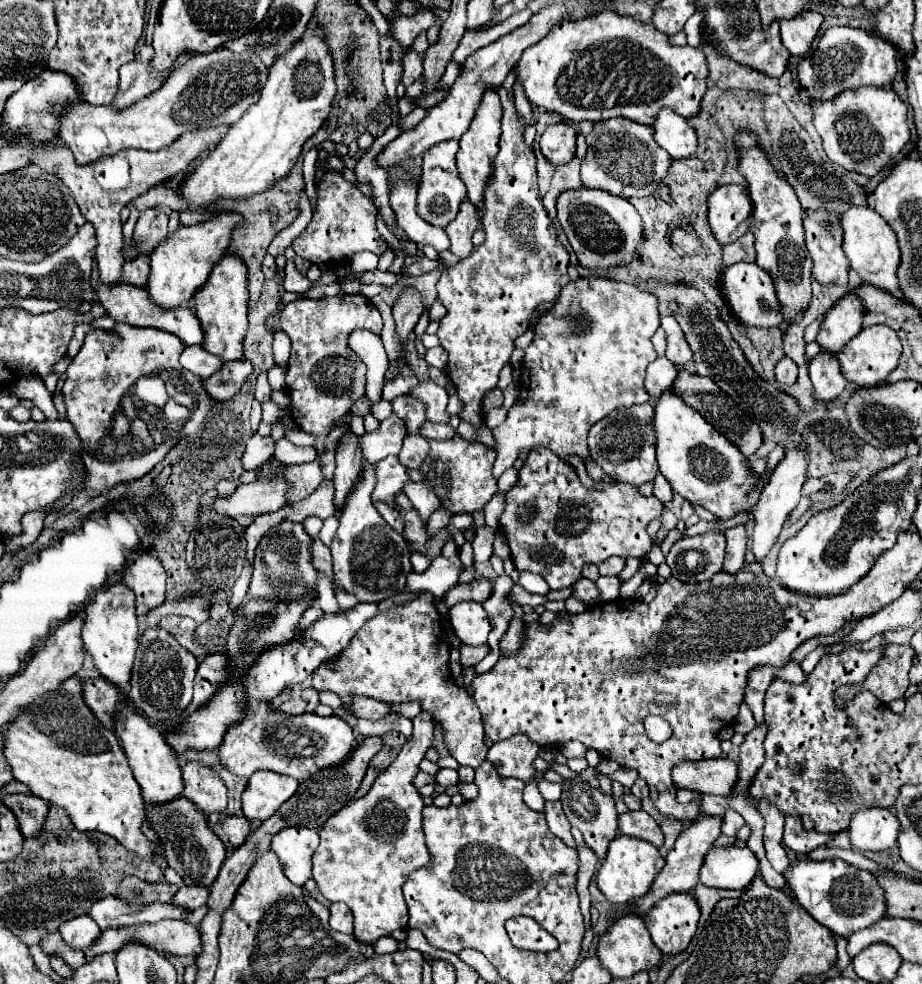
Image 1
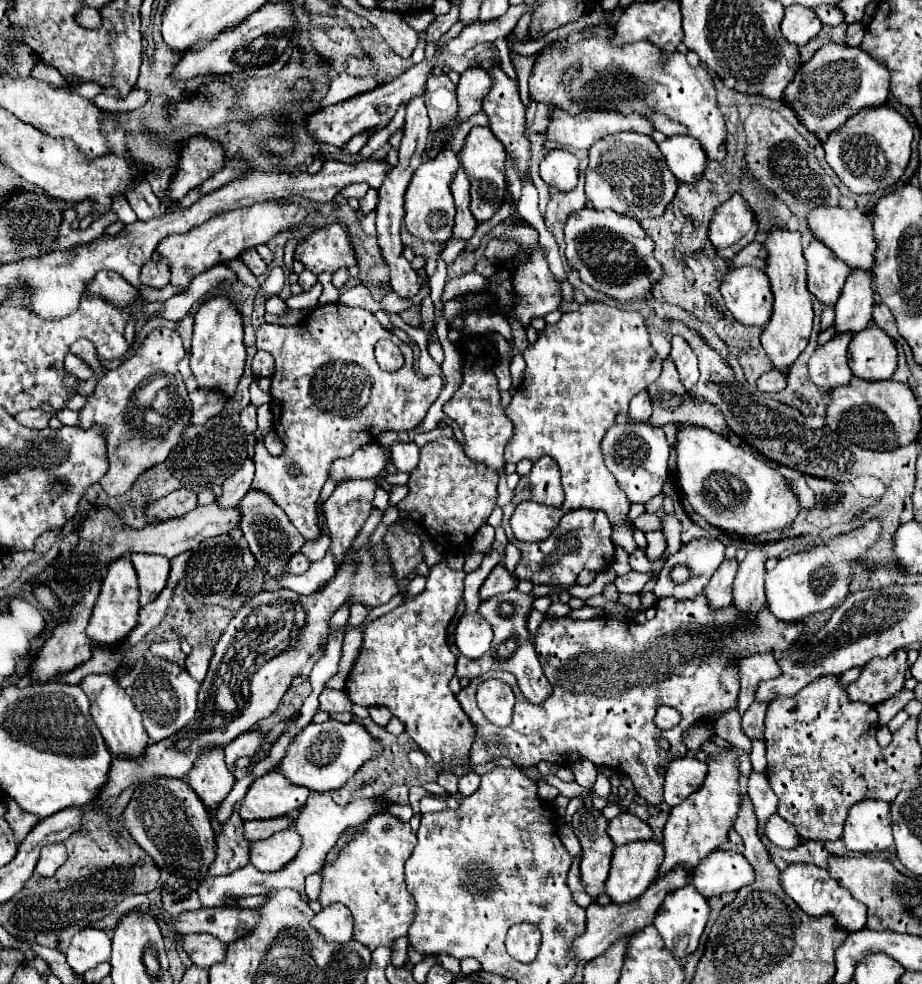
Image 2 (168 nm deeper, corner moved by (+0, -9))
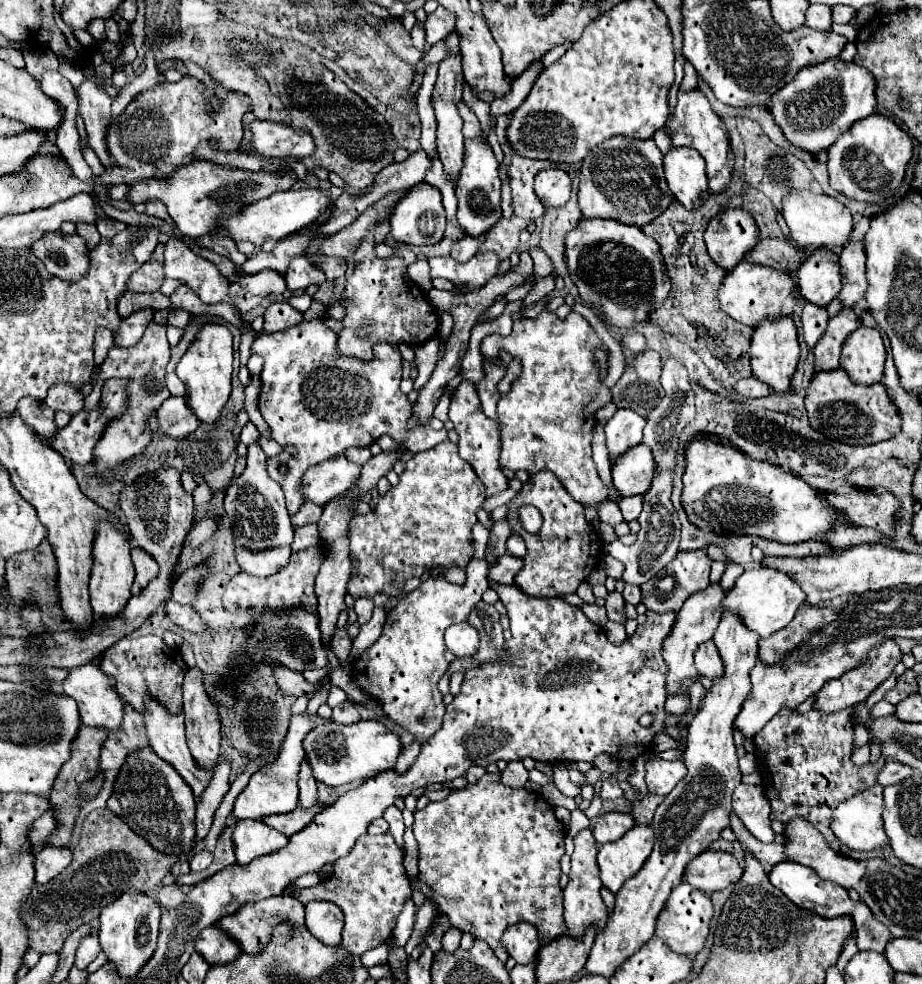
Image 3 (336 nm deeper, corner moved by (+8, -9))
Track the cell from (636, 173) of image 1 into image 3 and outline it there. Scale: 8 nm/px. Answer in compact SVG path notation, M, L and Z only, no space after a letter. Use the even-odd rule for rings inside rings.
M613 136L607 142L601 142L583 160L581 170L579 170L579 178L581 178L581 182L579 182L579 208L581 208L583 218L611 218L611 220L641 228L641 226L653 222L659 214L663 214L667 210L667 206L675 200L667 182L665 182L663 154L655 146L653 140L637 142L631 138Z

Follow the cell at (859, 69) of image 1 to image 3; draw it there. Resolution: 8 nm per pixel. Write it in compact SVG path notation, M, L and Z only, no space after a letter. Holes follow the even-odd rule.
M841 58L807 66L783 90L771 96L769 112L793 146L815 156L827 150L857 120L875 112L875 78L861 66L845 64Z

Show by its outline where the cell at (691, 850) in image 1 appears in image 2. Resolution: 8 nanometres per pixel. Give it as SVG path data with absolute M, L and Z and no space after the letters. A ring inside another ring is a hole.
M675 866L671 872L667 872L665 876L657 878L635 902L627 902L627 906L619 906L615 902L607 904L607 906L599 906L597 902L593 902L589 908L587 908L587 928L585 932L573 942L573 950L577 954L577 960L583 960L583 962L589 962L601 954L605 954L605 950L609 946L613 946L619 938L627 938L633 930L639 930L647 924L653 922L655 918L655 912L659 910L663 898L681 888L681 886L687 886L691 882L691 872L687 872L685 866Z

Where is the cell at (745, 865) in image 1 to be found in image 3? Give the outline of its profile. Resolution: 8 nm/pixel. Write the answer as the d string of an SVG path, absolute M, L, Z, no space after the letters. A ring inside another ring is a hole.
M709 848L687 864L683 880L697 890L703 890L705 894L713 894L737 882L741 874L743 868L733 854Z

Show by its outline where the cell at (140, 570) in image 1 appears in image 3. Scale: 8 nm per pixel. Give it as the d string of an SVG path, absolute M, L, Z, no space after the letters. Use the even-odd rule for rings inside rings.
M133 548L131 550L131 556L133 556L133 564L135 564L135 582L133 582L133 594L139 594L159 572L159 566L155 562L153 556L149 556L145 550L141 548Z

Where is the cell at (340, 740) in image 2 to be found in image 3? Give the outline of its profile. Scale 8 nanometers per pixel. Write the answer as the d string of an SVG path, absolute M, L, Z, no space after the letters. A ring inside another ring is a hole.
M361 720L351 726L331 722L311 730L303 740L303 750L317 782L327 786L343 786L355 780L369 780L379 772L395 768L401 752L401 740L379 720Z

